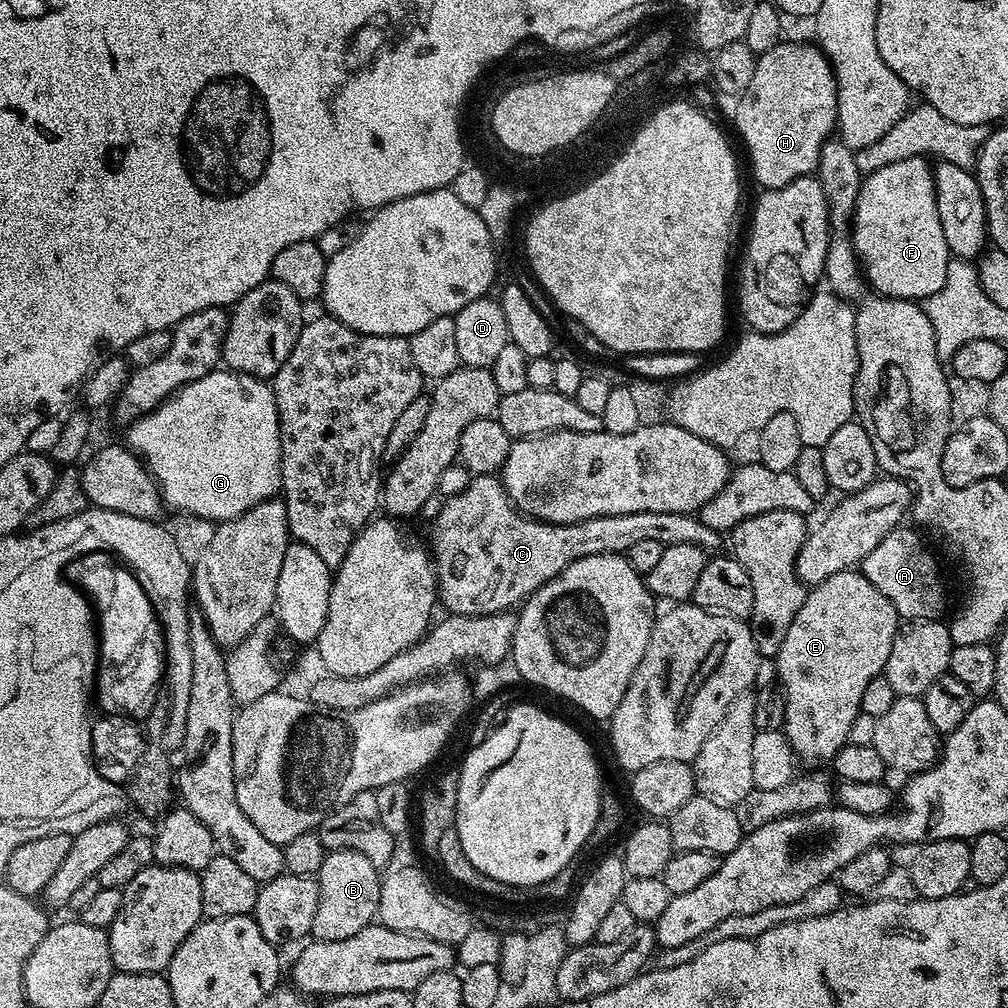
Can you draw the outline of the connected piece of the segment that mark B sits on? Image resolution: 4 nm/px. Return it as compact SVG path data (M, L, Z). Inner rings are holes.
M349 848L329 851L322 862L318 879L320 893L318 910L314 914L314 926L310 933L312 940L342 942L342 938L358 934L358 930L377 919L382 876L370 862L370 858L366 858L366 854L358 854L358 850Z

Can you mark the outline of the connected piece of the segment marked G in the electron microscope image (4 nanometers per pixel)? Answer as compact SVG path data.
M217 370L206 374L206 378L198 378L198 382L190 382L185 388L179 388L173 396L161 402L153 412L131 421L127 425L127 447L131 448L141 460L145 468L156 480L160 488L160 496L169 509L176 512L193 512L200 520L212 520L211 522L223 522L238 518L246 510L264 500L271 500L281 491L280 487L280 419L276 409L276 399L272 393L272 385L267 379L259 376L251 376L245 372L233 372L231 370Z

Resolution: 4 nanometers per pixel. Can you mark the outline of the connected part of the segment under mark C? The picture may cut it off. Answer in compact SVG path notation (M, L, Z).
M495 475L472 476L469 481L461 492L454 493L437 510L436 521L432 524L430 555L436 570L438 600L454 616L489 616L495 612L515 609L542 585L550 582L550 578L562 574L562 570L566 570L566 566L578 558L590 558L594 554L607 552L627 554L630 546L635 546L637 542L662 542L665 548L698 546L713 550L722 540L721 533L706 526L699 515L691 512L642 510L638 514L595 516L573 524L547 524L545 520L533 520L518 511L508 499L503 483Z

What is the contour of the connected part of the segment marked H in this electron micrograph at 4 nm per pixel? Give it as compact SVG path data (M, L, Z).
M781 42L778 46L759 53L754 66L754 76L750 80L750 84L745 87L744 92L740 93L736 102L736 128L740 131L745 146L748 147L748 160L752 163L752 176L761 184L759 186L761 189L781 188L790 182L794 182L799 176L811 176L817 171L822 146L836 132L836 76L832 72L832 63L828 61L821 48L812 42L809 44Z

